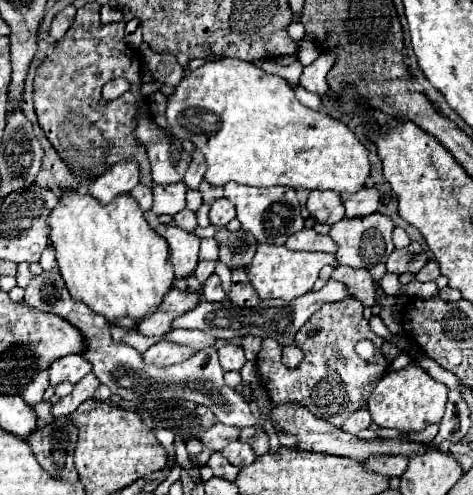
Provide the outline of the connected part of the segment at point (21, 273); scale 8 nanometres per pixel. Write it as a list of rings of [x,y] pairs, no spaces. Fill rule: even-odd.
[[[18,264],[18,274],[16,274],[16,284],[18,284],[20,288],[26,288],[26,286],[30,284],[30,280],[32,280],[32,272],[30,272],[28,264]]]

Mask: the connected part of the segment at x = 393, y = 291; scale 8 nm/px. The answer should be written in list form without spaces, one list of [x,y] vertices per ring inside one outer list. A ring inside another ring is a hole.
[[[386,274],[386,276],[382,278],[380,286],[382,286],[382,290],[384,290],[386,294],[390,294],[390,296],[396,296],[398,290],[402,288],[402,284],[400,284],[398,278],[396,278],[396,274]]]

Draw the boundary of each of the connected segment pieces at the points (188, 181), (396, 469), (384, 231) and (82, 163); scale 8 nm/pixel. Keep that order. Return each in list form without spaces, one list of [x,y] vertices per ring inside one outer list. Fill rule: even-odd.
[[[194,150],[192,158],[194,160],[192,160],[192,166],[188,168],[188,172],[184,176],[184,184],[188,188],[198,188],[202,178],[204,178],[204,172],[206,172],[206,158],[204,158],[204,154],[200,150]]]
[[[380,456],[380,458],[372,458],[372,470],[382,474],[382,476],[388,476],[388,478],[402,476],[406,466],[408,466],[408,458],[404,458],[404,456]]]
[[[378,212],[370,214],[368,218],[342,218],[340,222],[332,224],[332,230],[330,230],[332,240],[338,244],[336,260],[350,268],[372,268],[378,262],[388,260],[388,256],[394,250],[392,230],[394,230],[394,222],[388,216]]]
[[[90,2],[78,8],[72,30],[68,30],[68,34],[56,42],[54,52],[46,56],[44,62],[36,68],[34,108],[40,128],[46,132],[60,158],[82,180],[98,178],[106,172],[106,168],[120,160],[138,160],[140,182],[150,184],[150,162],[146,148],[140,146],[134,136],[136,112],[148,104],[146,96],[140,92],[142,58],[138,50],[132,50],[126,44],[124,26],[124,20],[104,24],[100,20],[98,2]],[[118,76],[128,78],[130,90],[108,102],[102,98],[102,86]],[[90,144],[100,144],[100,148],[90,150]]]

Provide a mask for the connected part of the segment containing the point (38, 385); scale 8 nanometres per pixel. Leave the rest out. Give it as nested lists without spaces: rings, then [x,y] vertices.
[[[42,370],[42,372],[38,372],[36,376],[34,376],[34,380],[26,386],[26,390],[22,392],[22,398],[30,404],[30,406],[34,406],[36,402],[42,402],[44,398],[44,390],[50,386],[50,380],[48,380],[48,370]]]

